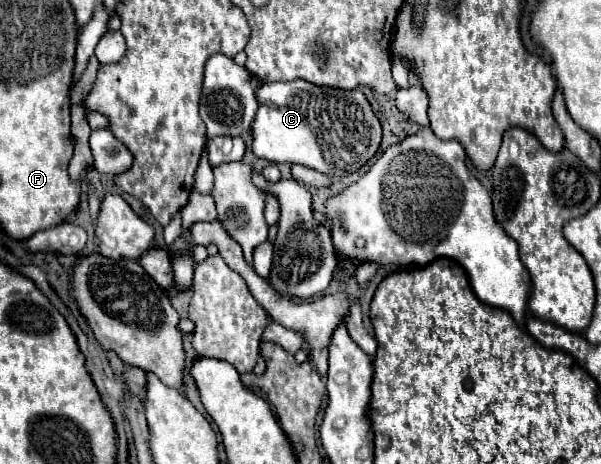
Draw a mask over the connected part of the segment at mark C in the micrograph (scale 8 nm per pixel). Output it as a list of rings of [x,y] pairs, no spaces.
[[[303,79],[293,81],[275,81],[265,83],[255,91],[259,101],[259,109],[253,121],[253,153],[255,157],[267,159],[269,163],[297,163],[311,167],[327,177],[345,177],[357,169],[361,169],[379,149],[381,143],[381,125],[375,113],[369,107],[365,95],[355,91],[343,91],[333,87],[319,87]]]

